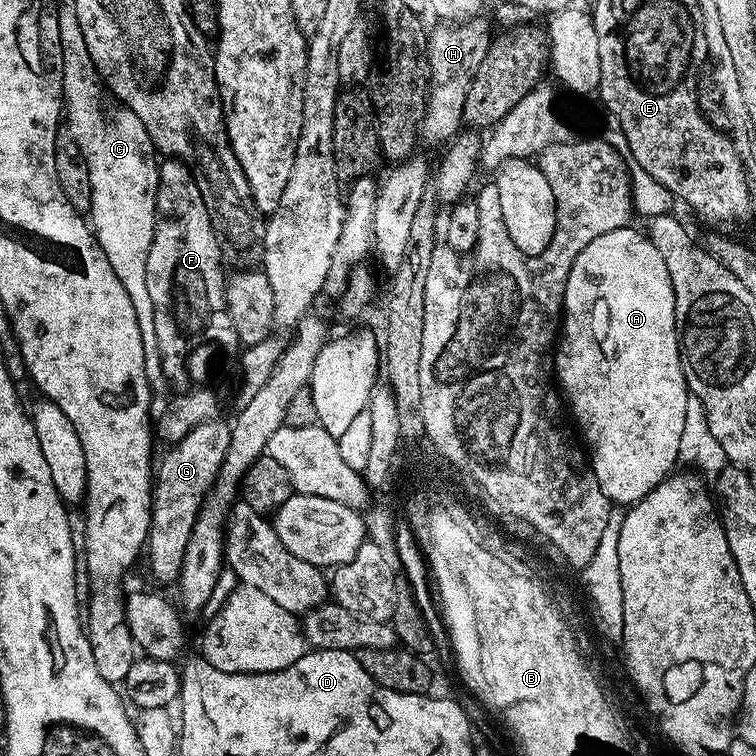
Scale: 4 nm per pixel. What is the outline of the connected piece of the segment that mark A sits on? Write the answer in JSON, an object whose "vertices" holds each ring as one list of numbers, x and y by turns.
{"vertices":[[636,226,610,230,610,234,601,234,598,238,594,238,594,242,590,242,590,246,586,246,586,250,582,250,582,254,578,254,578,258,574,258,570,278,566,278,562,327,558,333,558,347,554,352,554,376,558,381,559,391,566,401,567,411,570,416,572,411,573,418,580,420,580,432,584,435,583,443,590,453,592,473,598,478,598,486,602,486,602,494,606,494,606,498,613,505,636,504,642,498,646,498,650,490,654,490,673,475,677,467,675,464,680,460,680,447,686,430,686,398,690,393,680,361,680,335,676,333,674,314,674,286,670,286,670,274,666,271,666,262,662,262,662,254,658,254,652,239,641,229,639,232]]}

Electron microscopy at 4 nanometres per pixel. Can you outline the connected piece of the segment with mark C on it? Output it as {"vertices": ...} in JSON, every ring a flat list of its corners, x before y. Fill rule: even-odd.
{"vertices":[[65,10,59,13,59,17,60,43,64,45,66,126,78,142,86,158,86,166,90,166,90,227,102,254,106,254,106,262,110,262,114,274,118,274,118,282,122,282,126,294,130,294,130,302,134,302,138,330,142,330,146,382,153,393,160,394,166,388,166,381,160,365,158,338,154,334,154,306,150,306,150,290,146,290,146,258,156,229,156,195,160,181,158,153,138,114,123,106,117,107,117,112,109,116,104,113,104,100,100,97,102,84,92,64,76,13]]}

